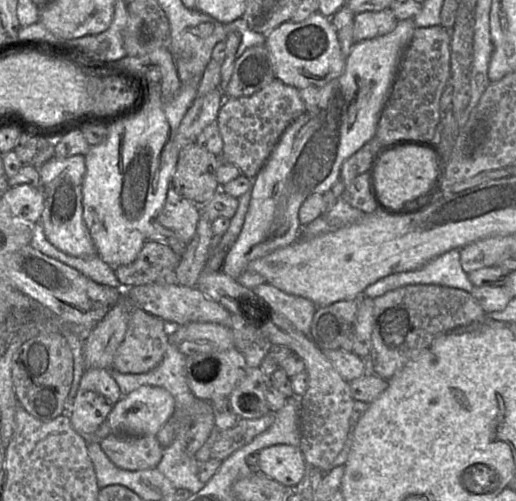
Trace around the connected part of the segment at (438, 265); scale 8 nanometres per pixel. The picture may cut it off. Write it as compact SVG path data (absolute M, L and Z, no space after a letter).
M452 249L416 270L394 273L379 279L366 287L364 297L376 298L399 287L418 284L447 286L469 293L474 288L461 266L460 249Z

